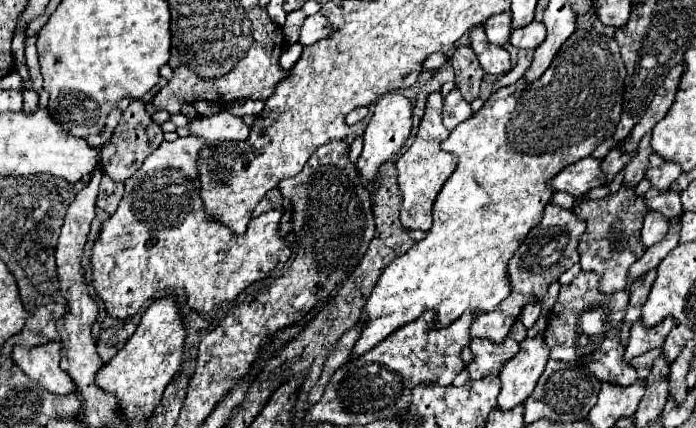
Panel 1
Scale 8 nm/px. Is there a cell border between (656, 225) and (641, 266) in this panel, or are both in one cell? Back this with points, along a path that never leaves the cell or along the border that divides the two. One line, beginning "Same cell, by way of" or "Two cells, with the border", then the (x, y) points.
Two cells, with the border (647, 248), (651, 247), (652, 245), (658, 244), (660, 241), (662, 241), (662, 239), (664, 239), (666, 233), (668, 233), (669, 231), (671, 220)

